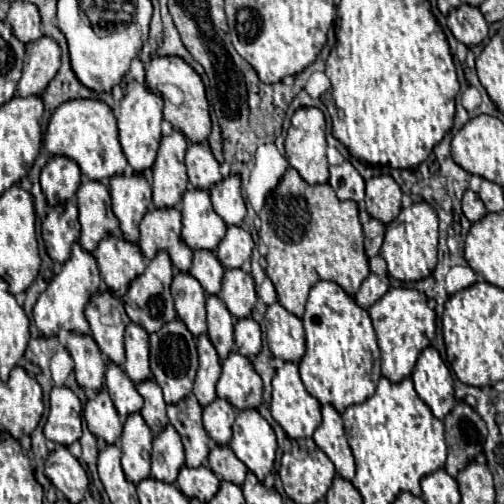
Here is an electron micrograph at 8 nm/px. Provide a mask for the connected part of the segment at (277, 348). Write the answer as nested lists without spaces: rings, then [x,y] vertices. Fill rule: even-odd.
[[[271,303],[265,313],[265,325],[273,357],[299,363],[301,355],[305,355],[305,331],[301,319],[279,303]]]

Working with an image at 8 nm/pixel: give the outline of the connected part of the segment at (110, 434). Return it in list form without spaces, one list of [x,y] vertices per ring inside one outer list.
[[[105,387],[87,401],[83,417],[87,421],[89,431],[97,437],[103,439],[105,443],[113,445],[119,441],[123,425],[119,421],[119,415],[113,407],[113,401],[109,399],[109,393],[105,391]]]

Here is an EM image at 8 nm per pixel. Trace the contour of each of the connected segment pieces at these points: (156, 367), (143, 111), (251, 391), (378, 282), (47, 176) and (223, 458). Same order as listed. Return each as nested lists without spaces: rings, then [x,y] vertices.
[[[175,319],[173,323],[167,323],[161,331],[153,333],[149,337],[151,343],[151,373],[157,381],[157,385],[163,391],[165,403],[179,403],[187,395],[191,395],[193,389],[193,379],[197,373],[197,345],[195,337],[189,335],[189,329]]]
[[[131,81],[127,95],[119,103],[121,117],[119,117],[119,143],[123,149],[123,155],[127,157],[129,165],[133,167],[133,173],[141,175],[147,169],[153,167],[159,143],[161,143],[161,121],[163,121],[163,99],[159,95],[153,95],[143,83]]]
[[[233,351],[223,363],[223,373],[217,383],[217,395],[229,401],[235,409],[259,409],[263,399],[261,377],[251,367],[249,359]]]
[[[371,273],[363,283],[361,289],[355,295],[355,301],[363,307],[369,309],[377,299],[381,299],[381,295],[385,295],[385,291],[389,289],[389,279],[387,275],[375,275]]]
[[[53,157],[41,173],[41,187],[51,207],[73,199],[79,189],[79,183],[81,183],[79,167],[65,157]]]
[[[215,445],[209,453],[209,469],[221,477],[221,481],[229,481],[235,485],[243,485],[247,467],[233,455],[233,451],[225,445]]]

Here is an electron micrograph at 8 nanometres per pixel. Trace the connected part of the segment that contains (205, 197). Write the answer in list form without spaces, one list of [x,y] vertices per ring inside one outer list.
[[[197,189],[187,191],[181,201],[181,213],[183,243],[193,251],[195,249],[215,251],[227,231],[227,225],[221,223],[221,217],[213,211],[209,203],[209,193]]]

